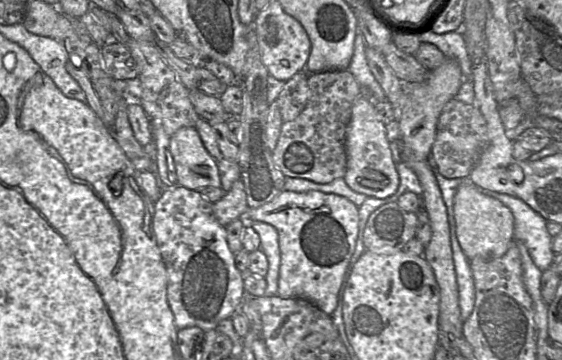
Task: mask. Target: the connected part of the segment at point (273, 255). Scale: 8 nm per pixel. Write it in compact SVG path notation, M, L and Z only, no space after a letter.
M246 221L245 227L252 227L259 235L260 250L268 260L268 272L264 277L267 284L264 296L276 296L280 270L278 232L272 225L260 221Z

